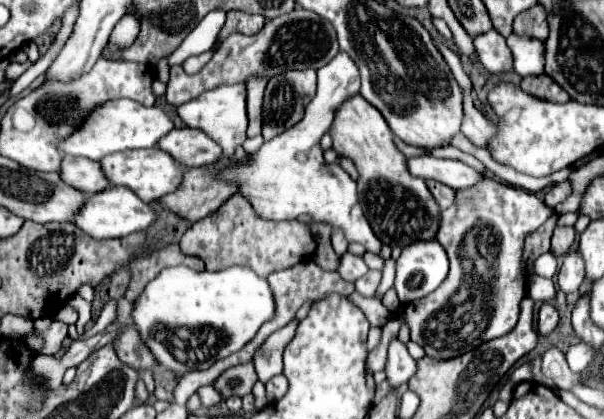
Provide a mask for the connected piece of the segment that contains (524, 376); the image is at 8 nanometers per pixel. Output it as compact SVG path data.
M525 361L523 365L519 365L513 373L513 383L521 383L521 381L529 381L531 379L531 361Z

